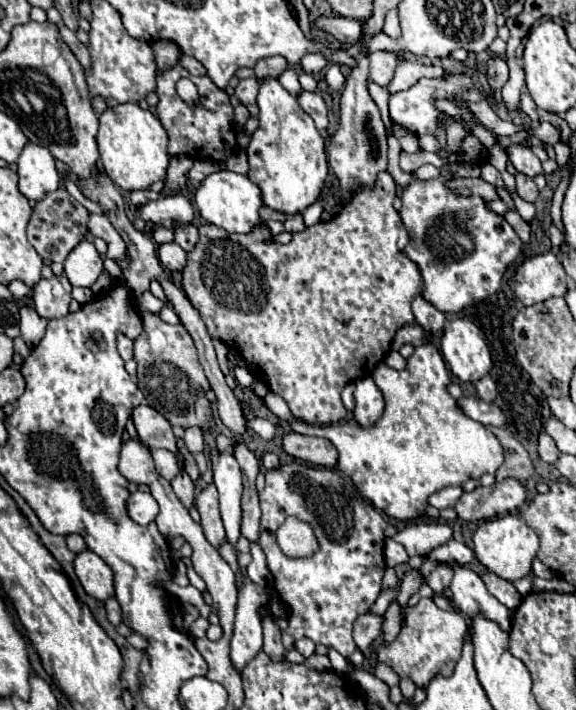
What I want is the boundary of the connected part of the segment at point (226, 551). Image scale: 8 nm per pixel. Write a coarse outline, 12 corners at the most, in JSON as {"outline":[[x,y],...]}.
{"outline":[[222,541],[220,555],[232,567],[235,584],[241,586],[242,573],[230,541]]}

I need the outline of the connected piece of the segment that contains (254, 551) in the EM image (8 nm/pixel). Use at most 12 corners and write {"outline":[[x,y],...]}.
{"outline":[[250,543],[252,563],[246,569],[256,585],[270,581],[266,557],[258,543]]}

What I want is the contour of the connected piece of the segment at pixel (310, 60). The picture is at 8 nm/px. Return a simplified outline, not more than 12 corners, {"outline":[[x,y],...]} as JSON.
{"outline":[[308,53],[298,65],[304,73],[320,73],[326,61],[318,53]]}

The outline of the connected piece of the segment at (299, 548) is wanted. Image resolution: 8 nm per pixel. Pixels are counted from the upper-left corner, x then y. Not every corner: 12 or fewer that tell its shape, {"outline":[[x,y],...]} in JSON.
{"outline":[[288,519],[278,529],[278,545],[290,557],[318,549],[312,527]]}

